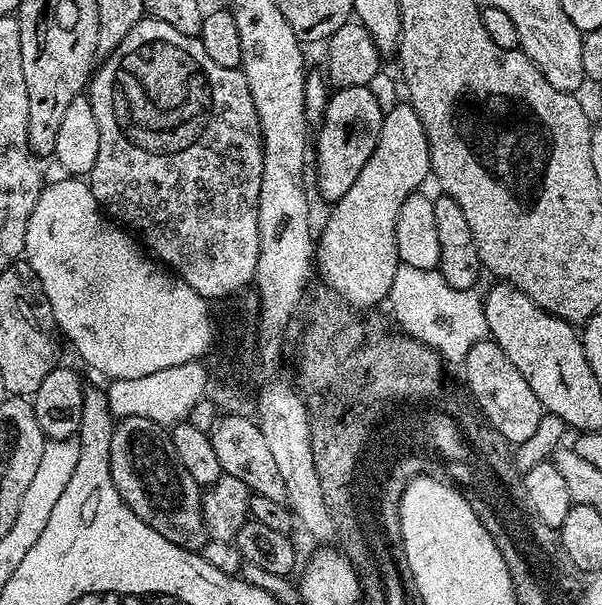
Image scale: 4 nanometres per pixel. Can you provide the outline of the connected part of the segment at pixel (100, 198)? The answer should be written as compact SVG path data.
M141 18L134 30L130 30L130 34L126 34L120 45L110 55L103 57L102 63L95 69L90 80L90 99L100 135L98 159L94 161L94 170L90 174L90 187L101 209L113 221L135 233L142 241L143 247L159 263L187 282L199 296L216 300L220 293L230 292L232 288L237 288L237 285L247 280L248 276L251 276L252 265L257 264L258 260L258 196L262 190L264 140L260 136L258 114L254 110L250 86L243 71L240 68L218 66L218 62L214 62L214 58L206 54L206 46L202 46L199 38L181 34L167 22Z

